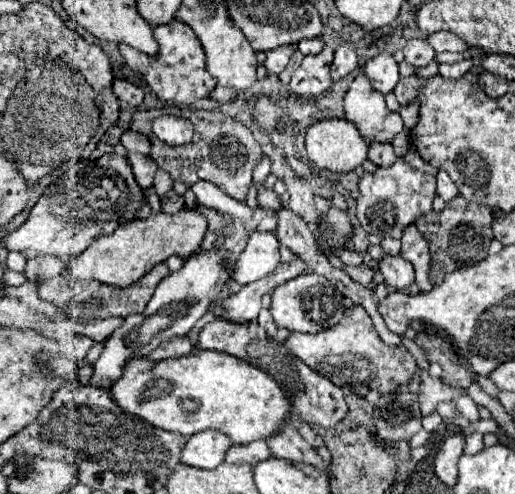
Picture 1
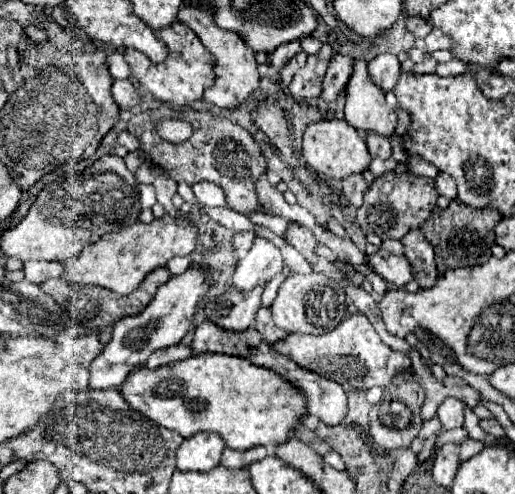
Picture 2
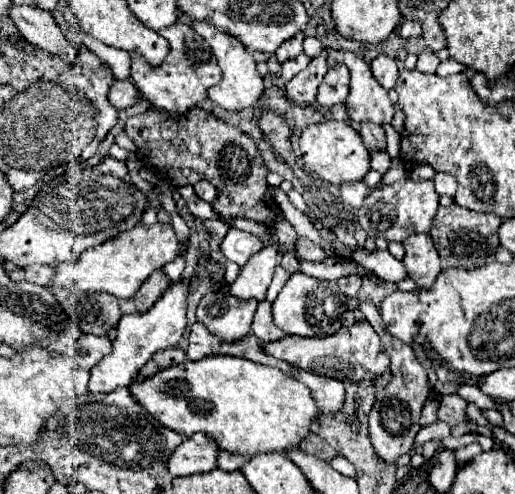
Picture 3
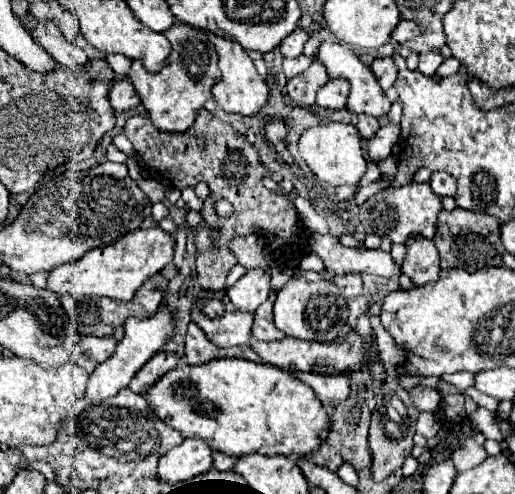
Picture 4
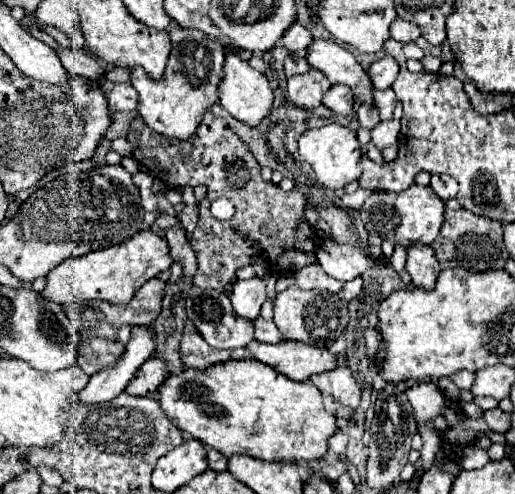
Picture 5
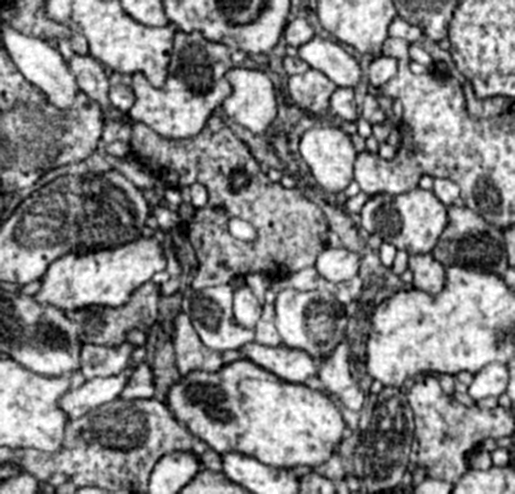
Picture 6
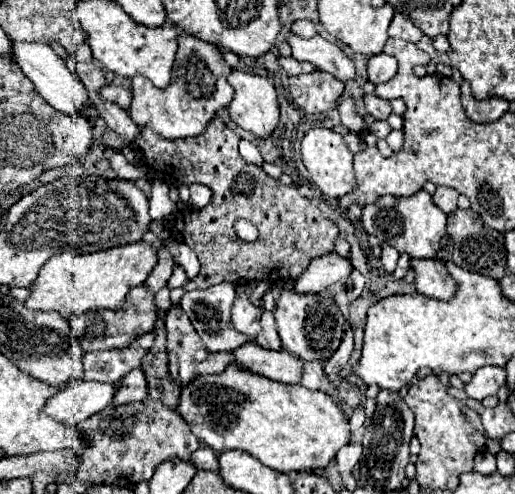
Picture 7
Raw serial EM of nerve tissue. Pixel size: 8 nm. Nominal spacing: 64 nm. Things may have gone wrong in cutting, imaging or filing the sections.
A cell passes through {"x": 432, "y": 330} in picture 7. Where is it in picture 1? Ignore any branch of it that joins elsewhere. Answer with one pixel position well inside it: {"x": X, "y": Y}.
{"x": 505, "y": 308}

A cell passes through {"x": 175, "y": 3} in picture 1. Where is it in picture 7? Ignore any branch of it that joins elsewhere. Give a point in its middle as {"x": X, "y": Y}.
{"x": 142, "y": 2}

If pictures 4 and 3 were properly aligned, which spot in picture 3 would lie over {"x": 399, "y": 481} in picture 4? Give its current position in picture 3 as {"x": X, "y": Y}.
{"x": 399, "y": 481}

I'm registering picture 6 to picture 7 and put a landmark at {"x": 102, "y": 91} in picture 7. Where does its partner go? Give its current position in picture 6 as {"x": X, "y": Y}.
{"x": 102, "y": 91}

